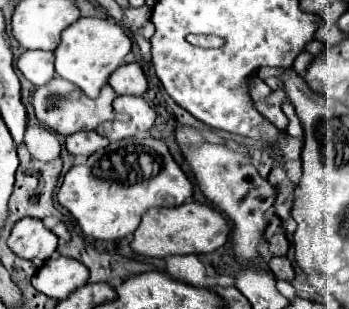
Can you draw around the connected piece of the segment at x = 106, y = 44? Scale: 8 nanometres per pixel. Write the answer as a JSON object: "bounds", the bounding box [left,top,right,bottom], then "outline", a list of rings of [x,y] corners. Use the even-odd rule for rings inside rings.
{"bounds":[54,18,130,98],"outline":[[[80,18],[62,30],[60,44],[54,50],[56,74],[74,86],[78,86],[86,96],[94,98],[98,90],[108,82],[108,76],[120,66],[122,58],[130,52],[130,38],[110,18]]]}

